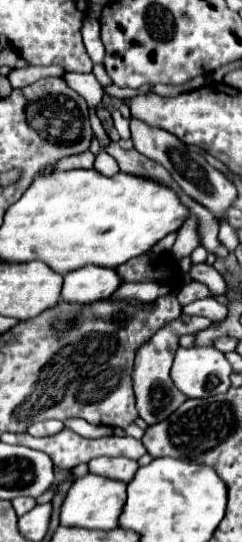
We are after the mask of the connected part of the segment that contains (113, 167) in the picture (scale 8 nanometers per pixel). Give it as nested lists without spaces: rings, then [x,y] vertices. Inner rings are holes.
[[[101,150],[95,156],[95,170],[99,170],[105,176],[113,176],[119,172],[119,164],[113,160],[113,156],[109,156],[105,150]]]

